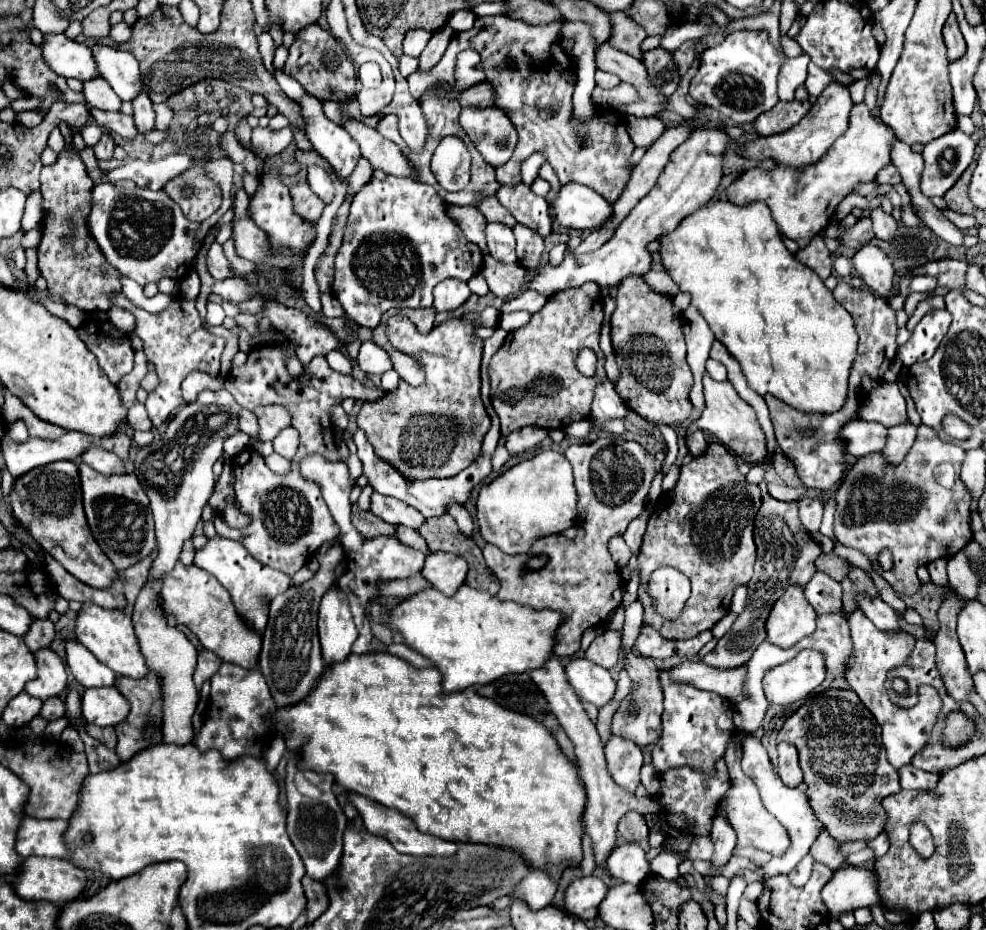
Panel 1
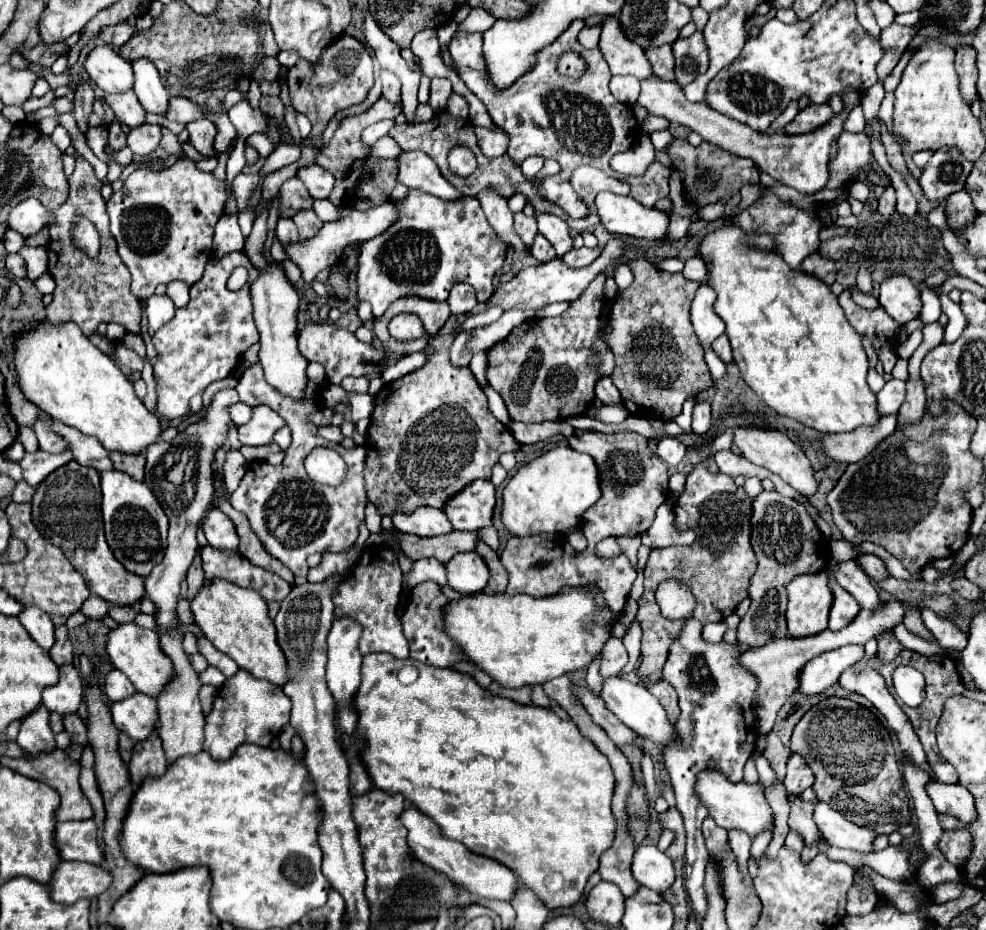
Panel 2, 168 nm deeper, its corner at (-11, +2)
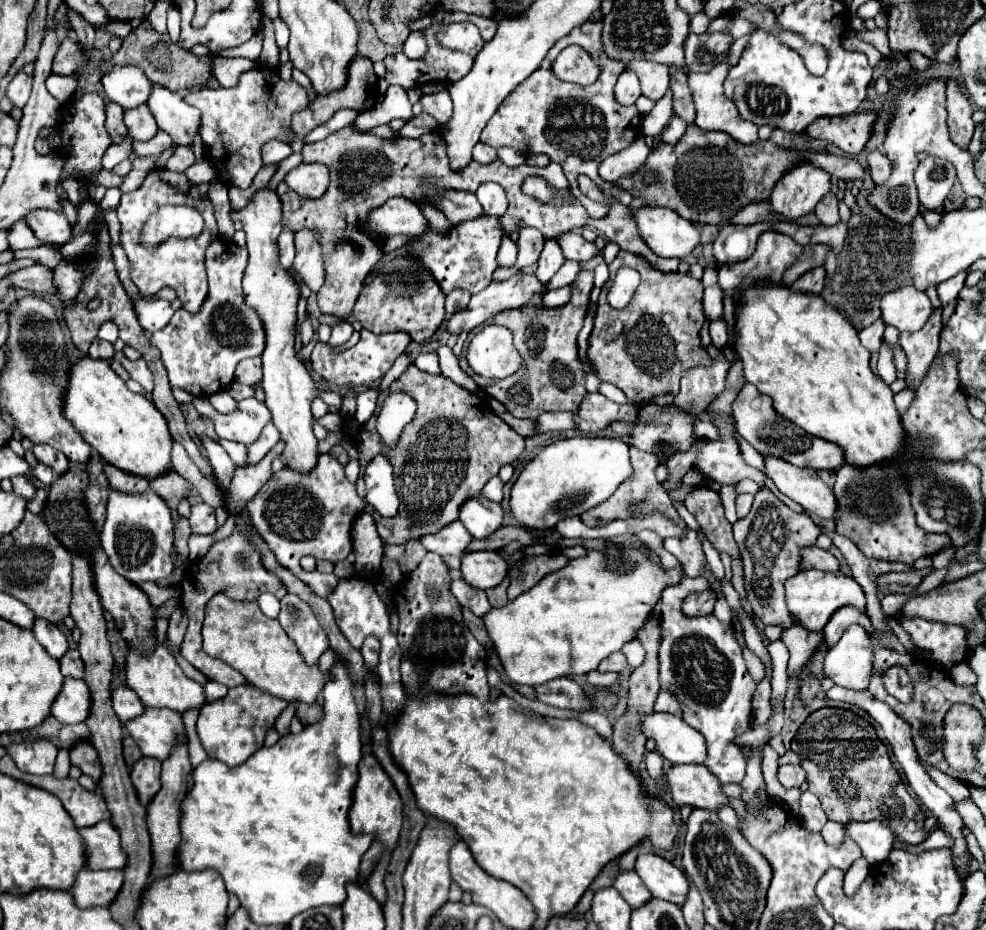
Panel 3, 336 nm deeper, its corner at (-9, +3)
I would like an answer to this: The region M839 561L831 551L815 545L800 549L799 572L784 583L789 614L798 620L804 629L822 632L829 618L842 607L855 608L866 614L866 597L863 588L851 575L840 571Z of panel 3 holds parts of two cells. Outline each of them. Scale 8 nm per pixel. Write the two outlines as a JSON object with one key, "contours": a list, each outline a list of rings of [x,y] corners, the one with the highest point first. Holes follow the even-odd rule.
{"contours":[[[[815,545],[800,549],[799,572],[821,570],[830,573],[840,572],[839,561],[831,551],[823,550]]],[[[821,570],[798,572],[784,583],[789,614],[798,620],[804,629],[822,632],[829,618],[842,607],[855,608],[856,612],[866,614],[866,597],[863,588],[851,575],[843,572],[830,573]]]]}

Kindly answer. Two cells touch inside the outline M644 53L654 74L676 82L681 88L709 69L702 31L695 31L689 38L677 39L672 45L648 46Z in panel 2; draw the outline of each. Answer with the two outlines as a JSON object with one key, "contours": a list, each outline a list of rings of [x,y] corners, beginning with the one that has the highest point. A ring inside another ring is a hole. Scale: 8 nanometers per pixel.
{"contours":[[[[695,31],[689,38],[677,39],[671,48],[674,56],[674,82],[681,88],[709,69],[708,49],[702,31]]],[[[671,45],[648,46],[648,48],[644,48],[644,53],[654,74],[661,78],[675,81],[674,56]]]]}

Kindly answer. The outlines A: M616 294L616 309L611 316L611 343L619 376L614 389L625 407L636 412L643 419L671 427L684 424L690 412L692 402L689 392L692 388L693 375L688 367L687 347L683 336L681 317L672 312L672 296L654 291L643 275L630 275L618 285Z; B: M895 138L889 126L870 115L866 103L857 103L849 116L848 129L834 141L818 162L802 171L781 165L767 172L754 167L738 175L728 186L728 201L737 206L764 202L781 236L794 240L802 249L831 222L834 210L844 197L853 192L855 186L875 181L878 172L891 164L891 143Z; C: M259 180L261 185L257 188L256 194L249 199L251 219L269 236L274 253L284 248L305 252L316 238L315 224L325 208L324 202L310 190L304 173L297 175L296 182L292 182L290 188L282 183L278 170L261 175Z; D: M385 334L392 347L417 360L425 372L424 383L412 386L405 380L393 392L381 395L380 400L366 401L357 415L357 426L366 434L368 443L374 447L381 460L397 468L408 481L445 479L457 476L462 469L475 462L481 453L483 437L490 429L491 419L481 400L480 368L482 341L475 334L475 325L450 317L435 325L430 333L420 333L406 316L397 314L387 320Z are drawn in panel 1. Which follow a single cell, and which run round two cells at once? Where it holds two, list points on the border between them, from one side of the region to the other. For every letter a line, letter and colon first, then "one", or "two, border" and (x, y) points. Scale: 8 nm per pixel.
A: one
B: one
C: two, border (289, 188), (293, 210), (303, 219), (314, 224)
D: one

